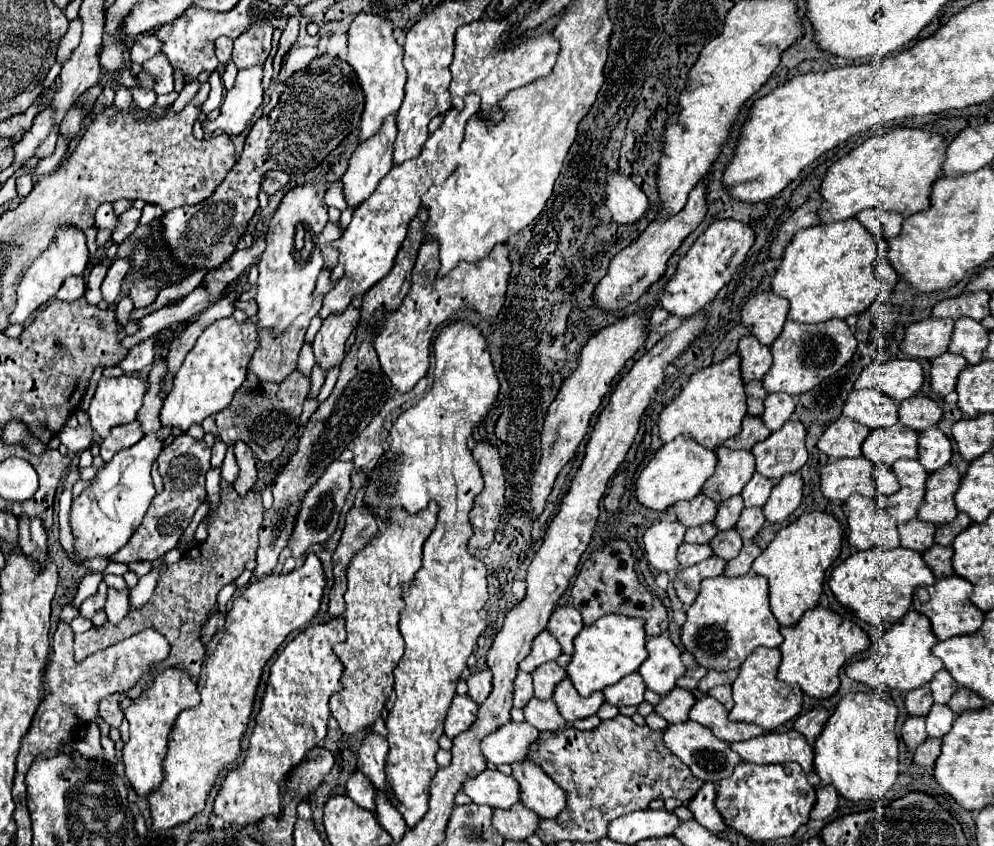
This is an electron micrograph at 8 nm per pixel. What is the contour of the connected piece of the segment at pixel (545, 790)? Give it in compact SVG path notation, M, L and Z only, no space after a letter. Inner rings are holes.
M517 762L511 766L513 778L521 786L521 802L539 818L551 820L567 806L567 794L533 762Z

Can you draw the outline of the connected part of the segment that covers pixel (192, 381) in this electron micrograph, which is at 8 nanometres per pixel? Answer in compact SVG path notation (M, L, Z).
M233 316L213 322L195 342L183 366L175 374L173 390L161 408L161 424L187 432L193 424L201 424L207 416L215 416L227 408L235 390L247 376L247 364L259 348L257 326L251 322L237 322Z

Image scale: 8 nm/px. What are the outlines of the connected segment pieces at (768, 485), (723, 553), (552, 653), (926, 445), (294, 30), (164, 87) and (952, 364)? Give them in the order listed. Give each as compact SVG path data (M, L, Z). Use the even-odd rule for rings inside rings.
M757 472L753 474L753 478L747 482L747 486L743 488L741 496L745 500L745 506L763 506L771 494L775 486L775 480L767 480L767 476L759 476Z
M731 528L727 532L717 532L715 538L709 542L709 546L713 548L715 556L731 560L731 558L735 558L741 552L743 538L739 536L739 532L735 528Z
M545 630L545 632L541 632L541 634L537 636L537 640L533 640L533 644L531 644L531 654L519 664L519 668L521 668L523 672L533 672L535 668L539 668L539 664L557 660L559 654L561 654L559 642Z
M931 426L919 434L919 462L927 472L935 472L951 460L951 440L937 428Z
M297 12L295 16L289 18L285 30L283 30L283 36L281 36L281 42L279 42L279 50L273 58L273 70L275 70L275 76L279 76L281 72L281 62L285 58L285 54L291 50L291 46L295 44L297 40L297 34L299 34L299 18L301 18L301 12Z
M159 52L151 58L151 62L143 64L143 70L147 70L149 74L153 74L157 78L157 86L155 86L155 94L169 94L173 92L173 68L167 62L167 58Z
M945 352L943 356L937 356L931 360L931 388L941 398L947 396L951 390L955 390L959 372L967 368L967 362L961 356L955 356L953 352Z

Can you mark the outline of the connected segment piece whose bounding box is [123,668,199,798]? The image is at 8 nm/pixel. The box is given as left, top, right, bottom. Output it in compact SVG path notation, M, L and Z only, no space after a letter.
M169 668L155 678L155 684L145 690L143 696L133 702L133 706L125 710L125 718L131 724L131 736L129 742L123 746L123 764L125 776L139 798L147 798L163 782L163 760L171 742L171 728L175 726L179 712L197 704L199 692L189 674L177 668Z

